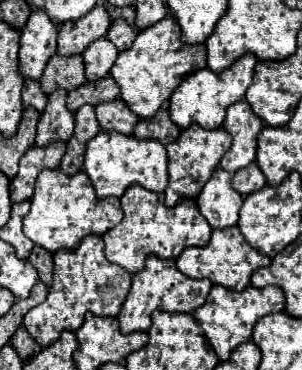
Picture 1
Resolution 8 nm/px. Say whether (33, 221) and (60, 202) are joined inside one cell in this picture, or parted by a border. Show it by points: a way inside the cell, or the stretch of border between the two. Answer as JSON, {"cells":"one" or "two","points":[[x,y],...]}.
{"cells":"one","points":[[51,220]]}

